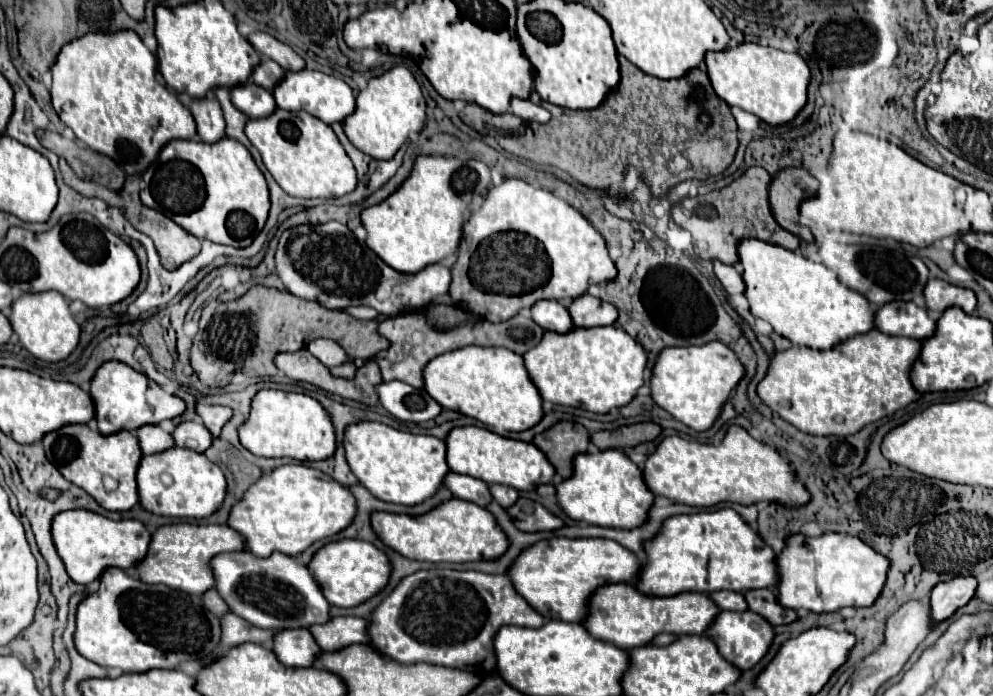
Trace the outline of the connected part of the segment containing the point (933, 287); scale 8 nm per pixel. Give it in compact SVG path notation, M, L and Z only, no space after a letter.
M930 279L926 289L924 289L924 297L926 297L926 307L930 317L940 319L942 313L950 307L960 307L966 313L974 313L976 309L976 295L970 289L946 283L942 279Z

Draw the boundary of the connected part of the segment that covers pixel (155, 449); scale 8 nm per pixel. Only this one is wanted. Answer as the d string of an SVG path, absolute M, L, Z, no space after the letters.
M144 425L142 429L138 429L138 439L140 439L140 447L144 455L162 453L174 447L172 433L164 431L160 425Z

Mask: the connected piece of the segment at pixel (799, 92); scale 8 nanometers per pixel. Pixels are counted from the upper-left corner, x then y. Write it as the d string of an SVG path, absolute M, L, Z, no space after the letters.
M744 43L738 49L708 53L706 67L718 97L730 103L730 107L740 107L772 127L790 123L808 101L810 69L796 52L762 47L756 43Z

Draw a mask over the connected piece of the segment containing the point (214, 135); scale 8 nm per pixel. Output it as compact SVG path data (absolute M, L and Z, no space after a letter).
M212 93L208 97L204 97L202 101L194 99L194 103L190 105L190 111L192 111L192 117L198 127L198 137L202 141L216 143L226 137L226 131L224 131L226 123L224 123L222 107Z

